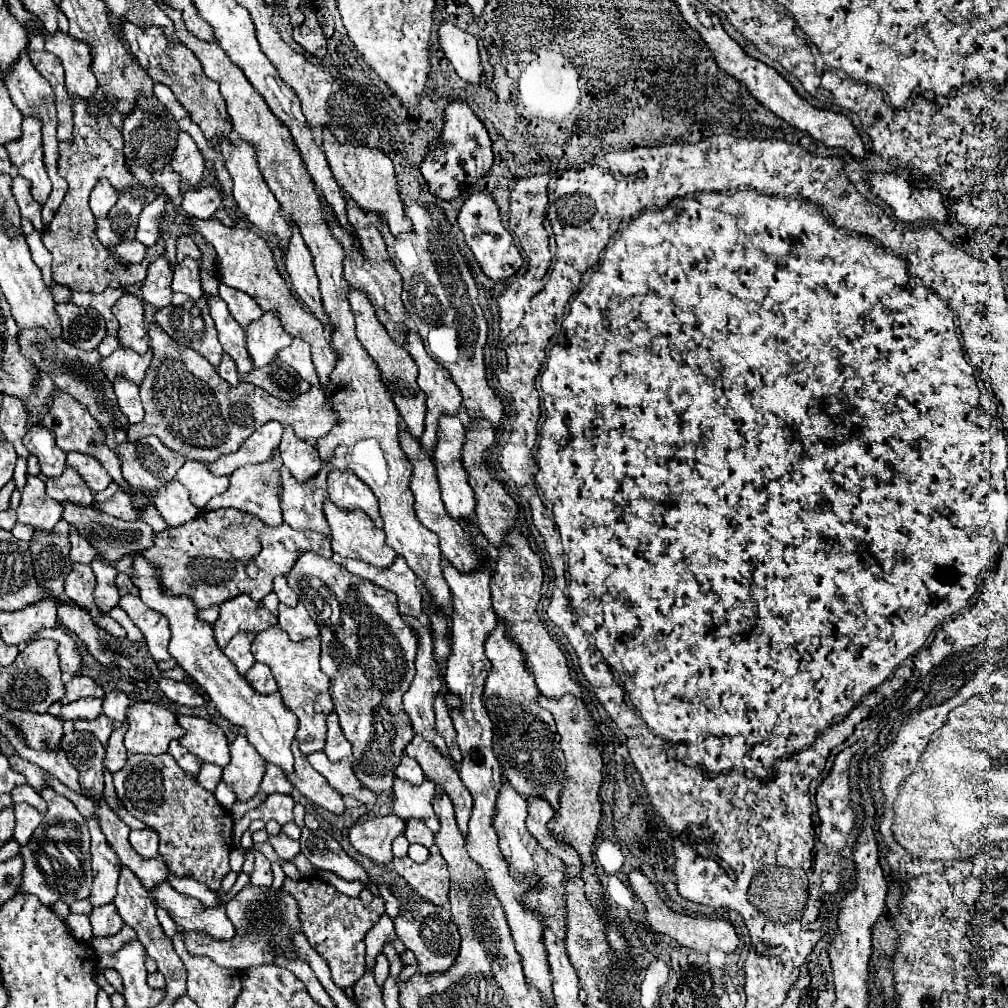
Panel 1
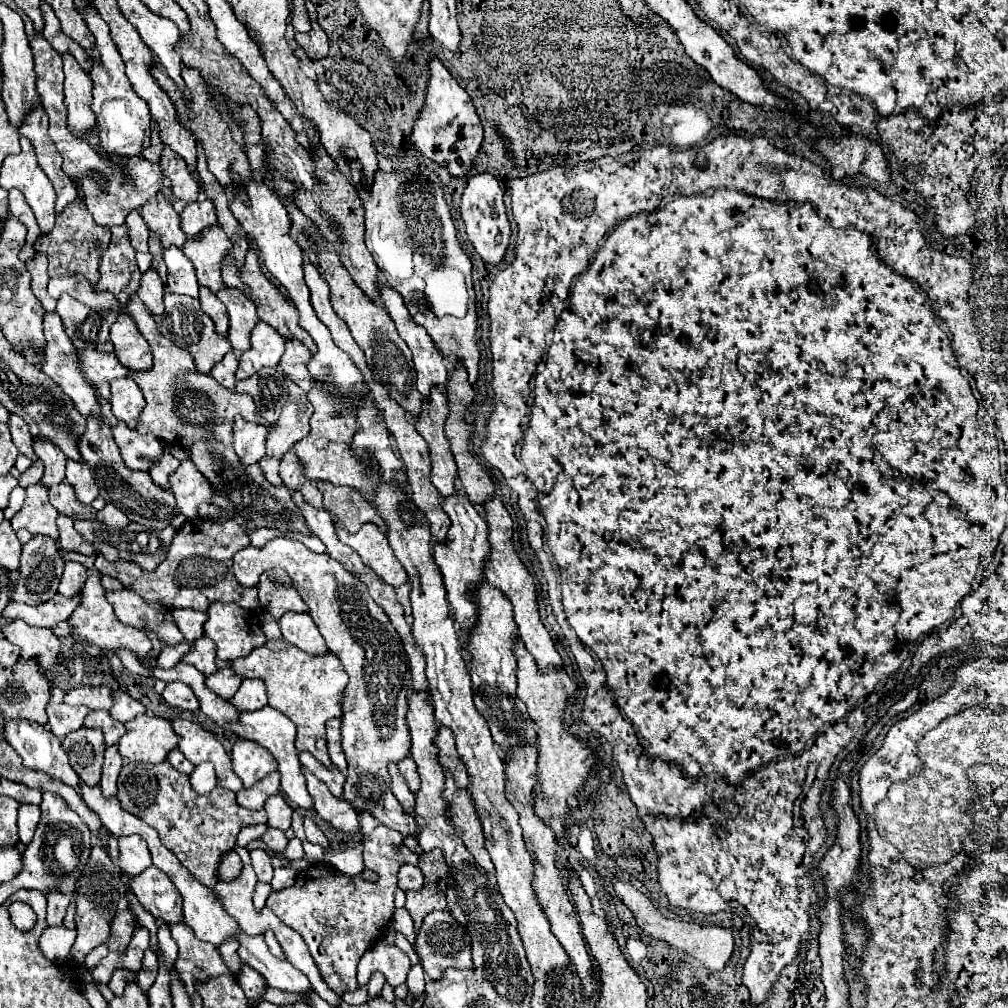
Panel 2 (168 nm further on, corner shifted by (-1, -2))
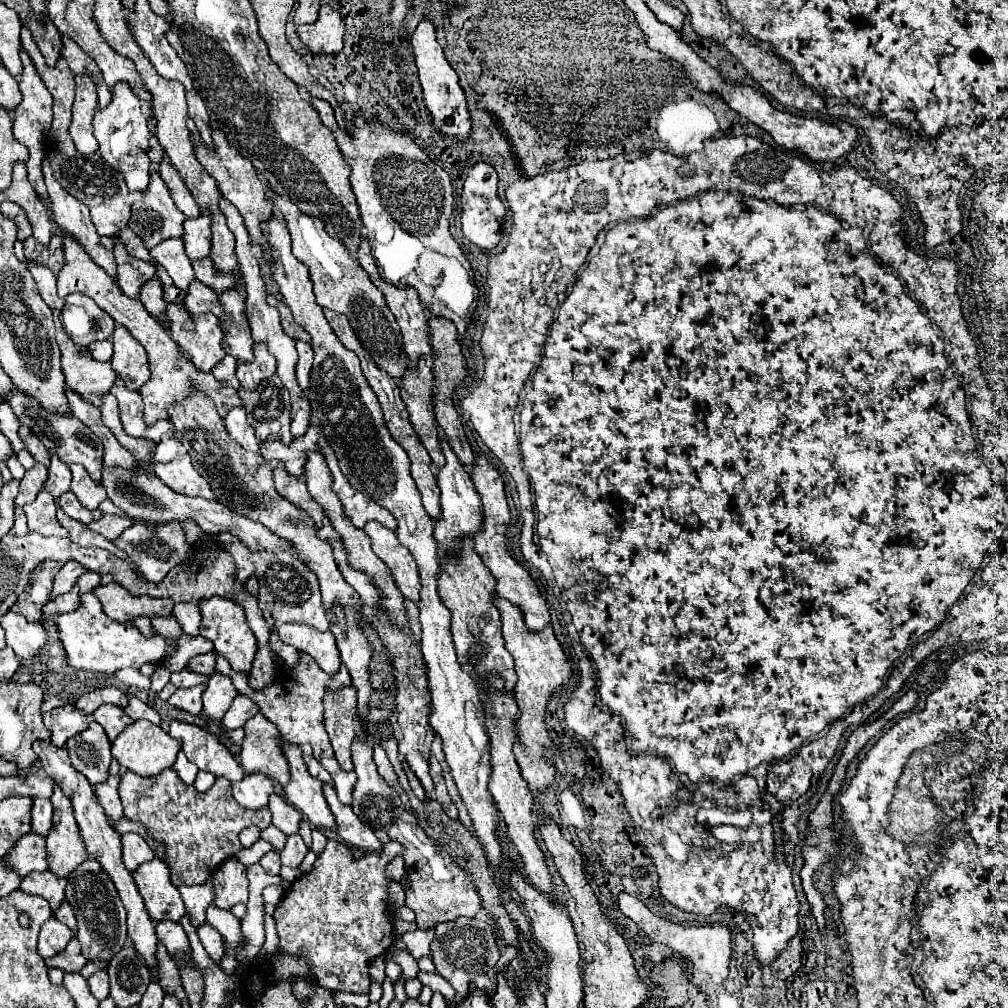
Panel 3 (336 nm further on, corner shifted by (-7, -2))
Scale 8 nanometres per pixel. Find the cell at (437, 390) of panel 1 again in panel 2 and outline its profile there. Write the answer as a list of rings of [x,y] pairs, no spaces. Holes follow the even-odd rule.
[[[379,281],[379,301],[385,305],[387,313],[391,315],[391,319],[393,319],[395,325],[397,325],[399,335],[405,339],[405,343],[409,345],[409,349],[411,349],[411,353],[413,353],[413,365],[415,365],[415,371],[417,371],[417,389],[419,389],[419,393],[427,399],[431,387],[441,387],[441,389],[445,387],[447,377],[449,377],[449,375],[447,375],[447,365],[445,365],[441,353],[437,351],[437,347],[433,347],[433,339],[429,339],[427,331],[425,331],[421,325],[413,323],[413,317],[409,315],[407,307],[405,307],[405,303],[403,303],[403,299],[401,299],[401,295],[397,295],[397,291],[393,291],[393,287],[385,285],[383,281]]]

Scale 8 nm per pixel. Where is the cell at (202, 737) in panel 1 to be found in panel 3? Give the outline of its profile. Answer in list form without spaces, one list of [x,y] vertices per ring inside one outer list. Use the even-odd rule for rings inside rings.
[[[171,721],[169,733],[175,739],[181,737],[187,759],[195,763],[199,769],[211,771],[217,777],[227,777],[233,783],[245,777],[243,767],[235,761],[235,757],[227,751],[227,747],[221,745],[219,739],[209,731],[183,721]]]

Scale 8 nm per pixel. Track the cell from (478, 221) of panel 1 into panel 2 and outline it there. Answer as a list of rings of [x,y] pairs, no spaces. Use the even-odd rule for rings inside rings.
[[[479,173],[479,175],[469,177],[465,191],[463,191],[463,197],[461,197],[459,213],[461,213],[461,219],[465,223],[467,237],[473,243],[475,251],[483,257],[483,261],[487,261],[491,265],[499,265],[503,261],[507,245],[509,245],[511,227],[509,227],[509,219],[505,215],[503,189],[499,187],[497,179],[491,173]]]

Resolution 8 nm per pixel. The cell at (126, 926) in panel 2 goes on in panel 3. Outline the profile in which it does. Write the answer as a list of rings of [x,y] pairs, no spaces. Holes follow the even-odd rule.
[[[127,941],[123,949],[109,961],[107,973],[111,979],[111,997],[119,1007],[139,1003],[151,979],[151,971],[145,967],[131,941]]]

